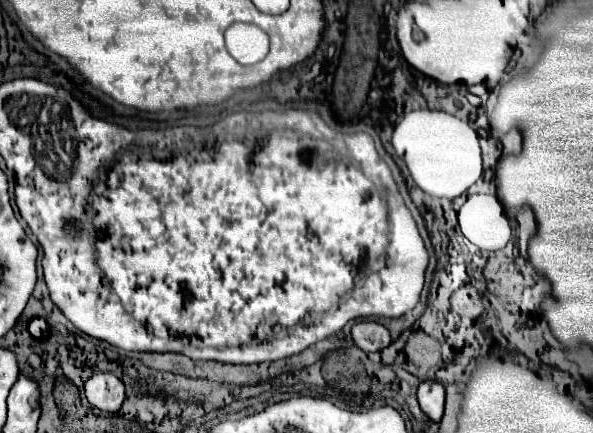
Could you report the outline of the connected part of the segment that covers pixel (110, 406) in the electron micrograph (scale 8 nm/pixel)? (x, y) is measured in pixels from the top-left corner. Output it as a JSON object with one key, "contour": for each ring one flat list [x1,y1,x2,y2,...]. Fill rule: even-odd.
{"contour":[[98,372,84,382,86,398,104,412,118,412,124,402,124,384,114,374]]}

